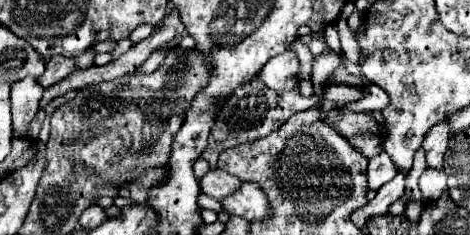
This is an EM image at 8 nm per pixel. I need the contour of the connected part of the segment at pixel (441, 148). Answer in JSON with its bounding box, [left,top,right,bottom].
[423,122,451,168]

